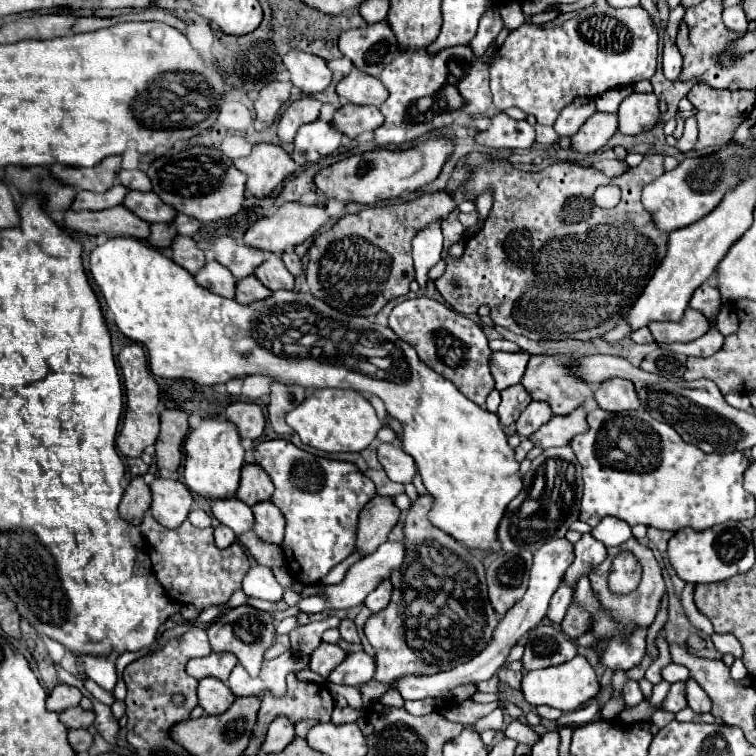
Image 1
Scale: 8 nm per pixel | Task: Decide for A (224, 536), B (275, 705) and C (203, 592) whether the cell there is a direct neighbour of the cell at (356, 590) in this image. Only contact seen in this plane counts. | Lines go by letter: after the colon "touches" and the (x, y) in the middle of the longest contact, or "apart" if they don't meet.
A: apart
B: apart
C: apart

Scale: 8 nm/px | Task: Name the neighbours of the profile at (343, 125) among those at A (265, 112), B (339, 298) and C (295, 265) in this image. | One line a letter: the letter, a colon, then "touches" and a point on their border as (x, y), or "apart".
A: apart
B: apart
C: apart

